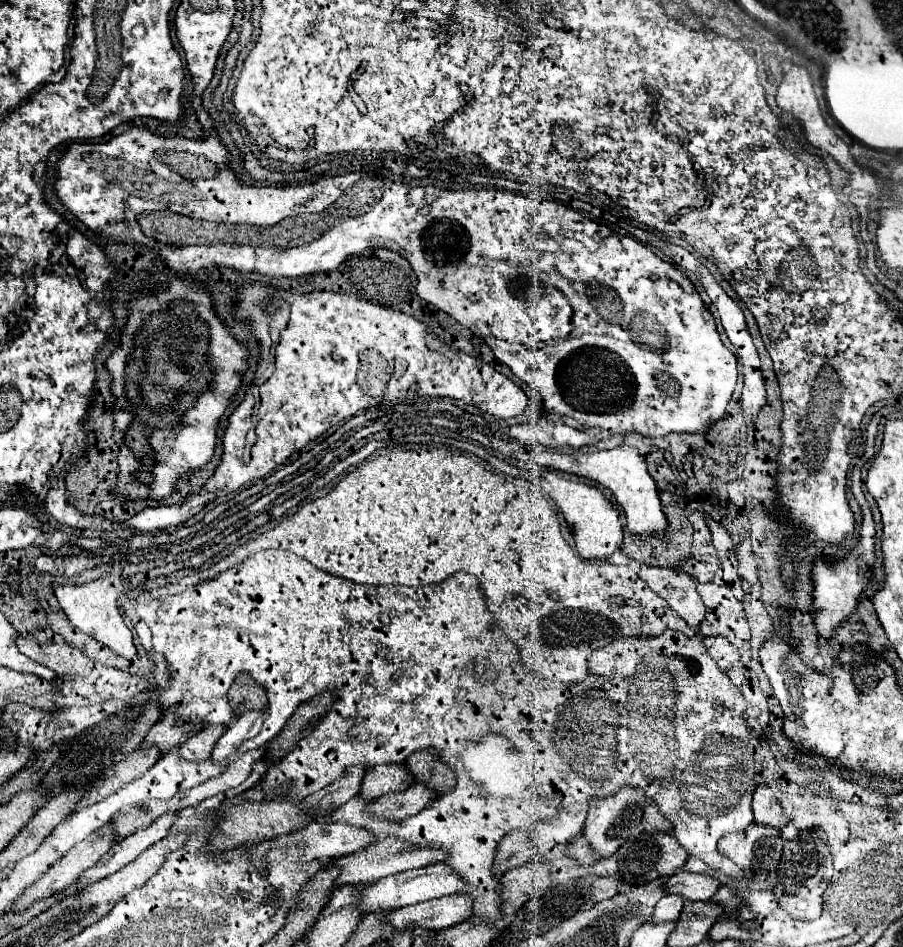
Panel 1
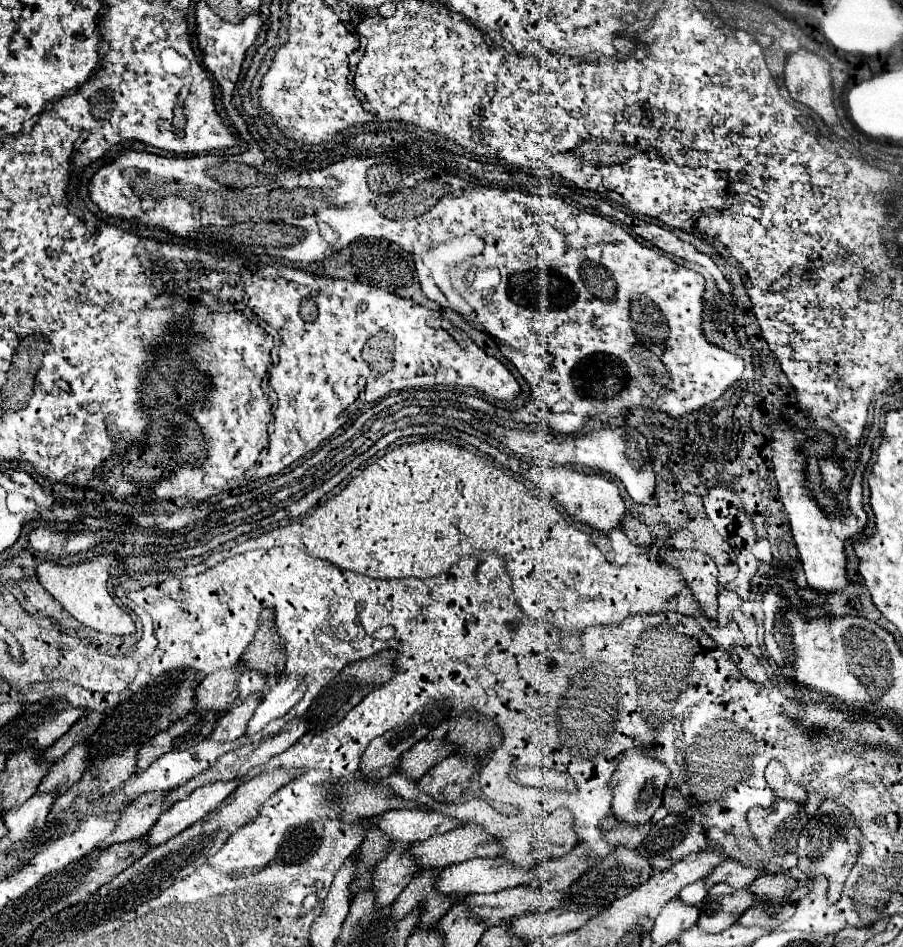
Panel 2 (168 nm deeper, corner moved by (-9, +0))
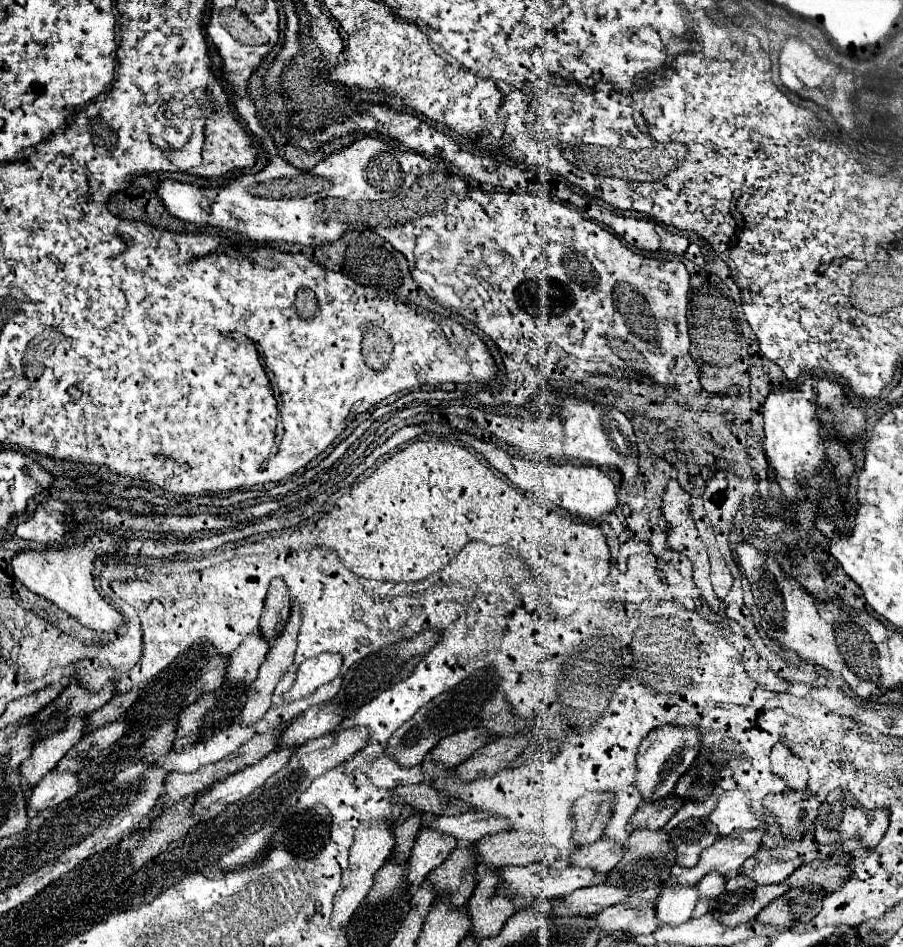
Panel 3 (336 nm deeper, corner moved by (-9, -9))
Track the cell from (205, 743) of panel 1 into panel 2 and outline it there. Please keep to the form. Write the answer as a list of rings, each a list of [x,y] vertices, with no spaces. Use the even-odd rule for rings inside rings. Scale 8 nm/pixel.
[[[261,692],[249,694],[243,702],[239,702],[235,708],[231,708],[223,718],[219,718],[217,728],[213,730],[213,740],[235,740],[243,736],[243,730],[247,730],[247,722],[251,720],[251,714],[261,702]]]

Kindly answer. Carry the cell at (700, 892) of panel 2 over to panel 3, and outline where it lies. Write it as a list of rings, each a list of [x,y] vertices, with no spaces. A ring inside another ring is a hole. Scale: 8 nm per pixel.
[[[709,873],[705,875],[699,885],[697,885],[697,891],[703,899],[715,899],[725,887],[725,877],[721,877],[719,873]]]

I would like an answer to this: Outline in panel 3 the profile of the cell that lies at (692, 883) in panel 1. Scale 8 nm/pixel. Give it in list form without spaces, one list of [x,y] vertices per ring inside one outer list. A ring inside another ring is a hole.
[[[761,849],[743,863],[741,875],[749,875],[757,885],[771,885],[785,881],[799,865],[801,861],[777,861],[767,849]]]

